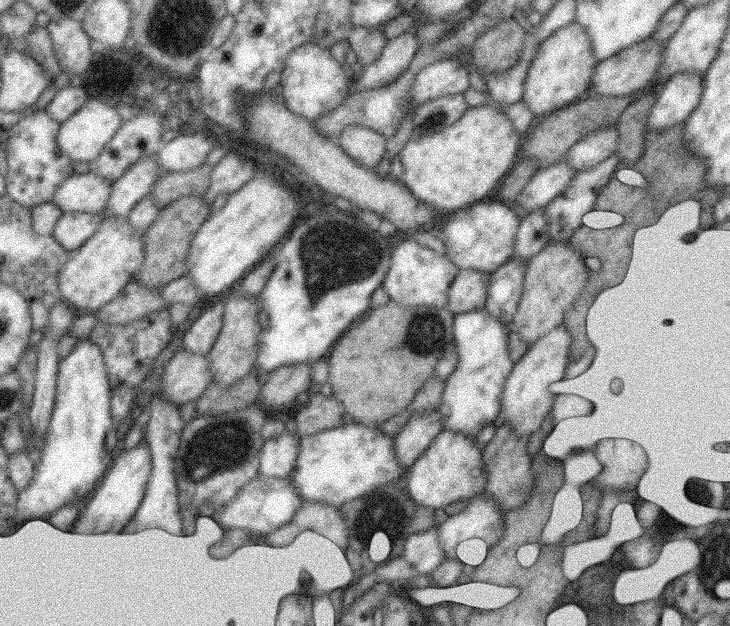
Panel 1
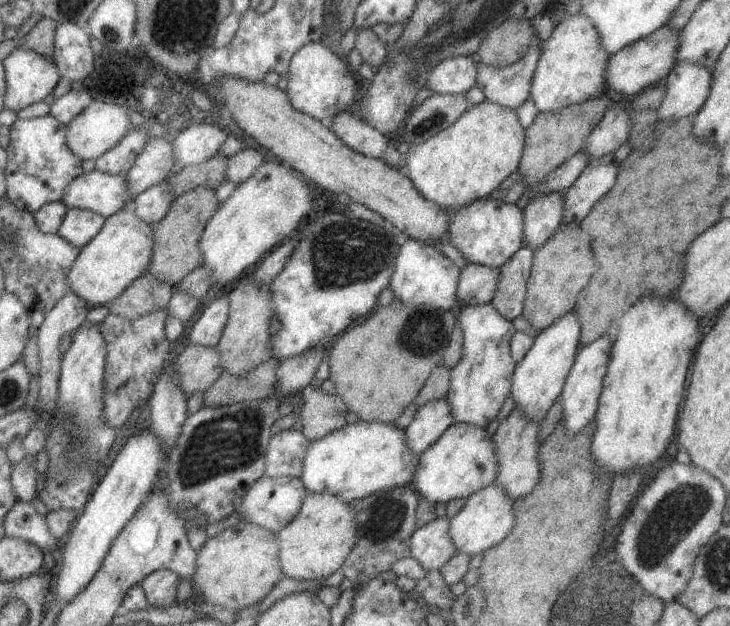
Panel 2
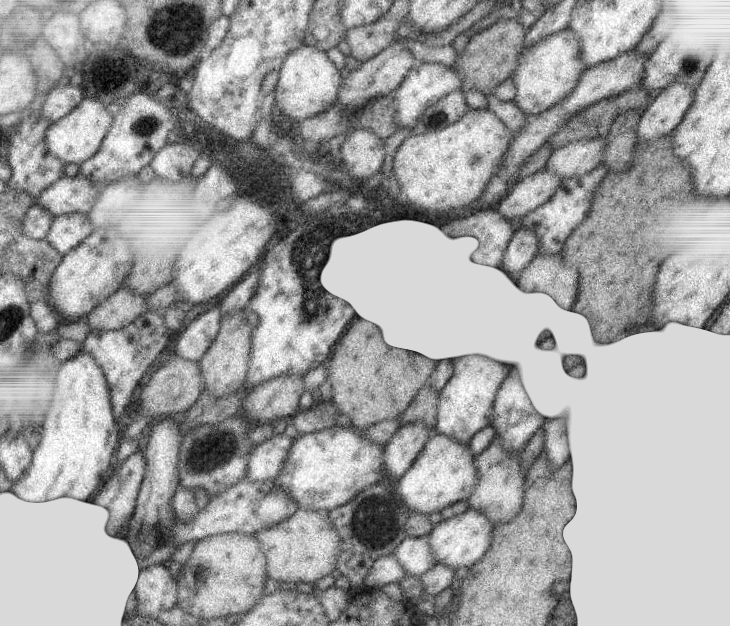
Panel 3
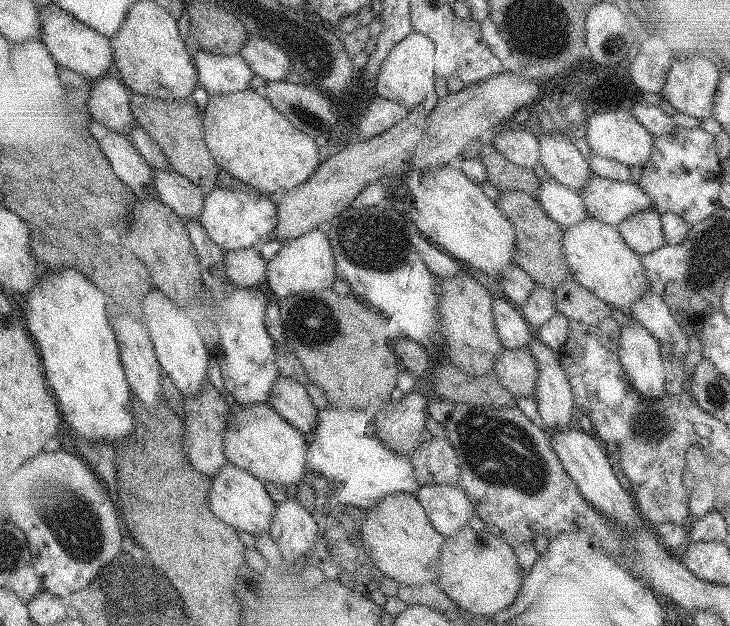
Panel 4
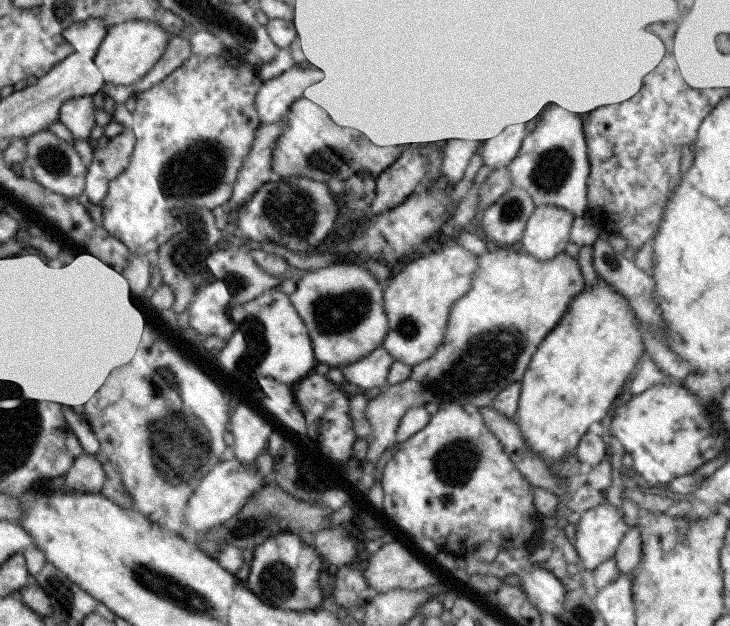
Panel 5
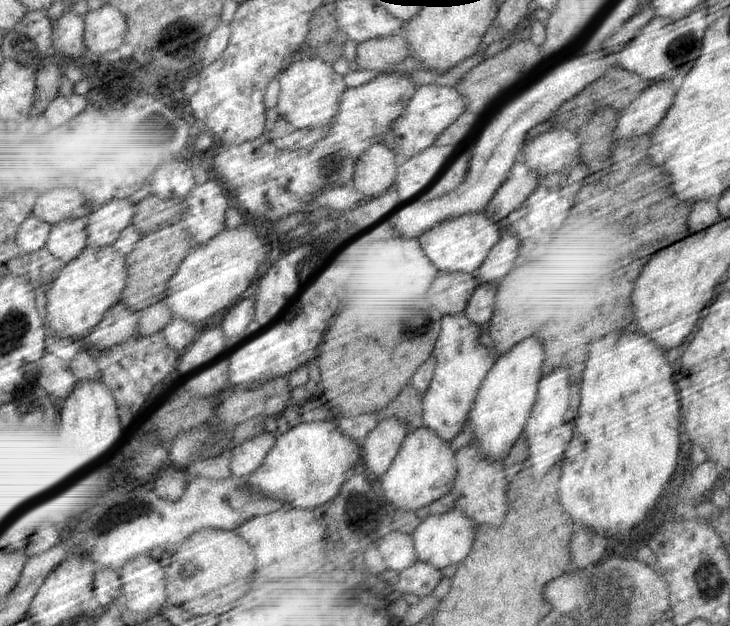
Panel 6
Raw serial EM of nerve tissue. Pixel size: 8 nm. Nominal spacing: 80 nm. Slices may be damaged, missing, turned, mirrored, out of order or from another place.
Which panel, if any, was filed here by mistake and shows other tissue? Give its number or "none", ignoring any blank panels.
5

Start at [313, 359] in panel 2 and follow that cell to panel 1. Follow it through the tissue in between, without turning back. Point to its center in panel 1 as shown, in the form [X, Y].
[289, 381]

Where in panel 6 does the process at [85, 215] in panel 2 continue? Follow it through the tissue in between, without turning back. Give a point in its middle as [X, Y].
[68, 239]

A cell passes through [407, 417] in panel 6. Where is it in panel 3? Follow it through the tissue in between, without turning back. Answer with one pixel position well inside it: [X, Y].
[423, 406]

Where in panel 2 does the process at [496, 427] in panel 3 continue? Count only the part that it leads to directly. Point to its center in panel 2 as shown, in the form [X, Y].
[536, 384]

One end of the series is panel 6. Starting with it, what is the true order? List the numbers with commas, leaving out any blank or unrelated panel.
6, 3, 1, 2, 4

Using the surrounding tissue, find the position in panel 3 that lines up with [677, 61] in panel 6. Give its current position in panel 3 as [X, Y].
[687, 72]

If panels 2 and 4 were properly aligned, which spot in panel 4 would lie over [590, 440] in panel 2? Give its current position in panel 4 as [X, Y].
[142, 430]

